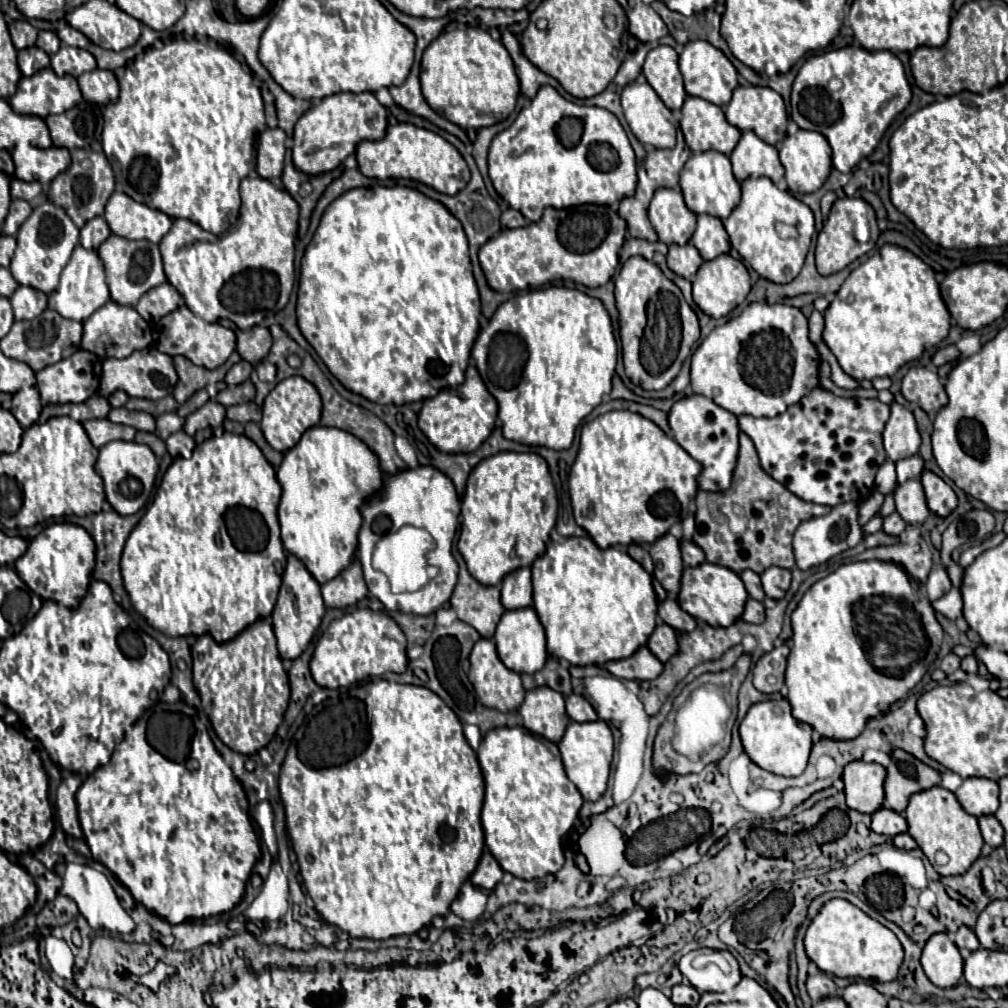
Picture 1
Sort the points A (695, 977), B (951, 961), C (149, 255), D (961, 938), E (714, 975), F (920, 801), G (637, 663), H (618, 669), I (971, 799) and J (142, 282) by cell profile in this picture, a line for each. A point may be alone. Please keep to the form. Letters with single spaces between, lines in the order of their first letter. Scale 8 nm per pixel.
A E
B
C J
D
F
G H
I

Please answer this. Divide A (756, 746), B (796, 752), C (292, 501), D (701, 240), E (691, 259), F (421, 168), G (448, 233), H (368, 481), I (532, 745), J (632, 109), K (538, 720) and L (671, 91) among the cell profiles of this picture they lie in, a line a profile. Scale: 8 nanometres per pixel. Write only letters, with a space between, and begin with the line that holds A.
A B
C H
D
E
F
G
I
J
K
L

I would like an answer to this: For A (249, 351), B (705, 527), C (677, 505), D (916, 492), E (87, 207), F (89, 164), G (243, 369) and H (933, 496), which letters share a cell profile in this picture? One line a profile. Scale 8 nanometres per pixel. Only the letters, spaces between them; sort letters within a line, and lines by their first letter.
A
B
C
D
E F
G
H

